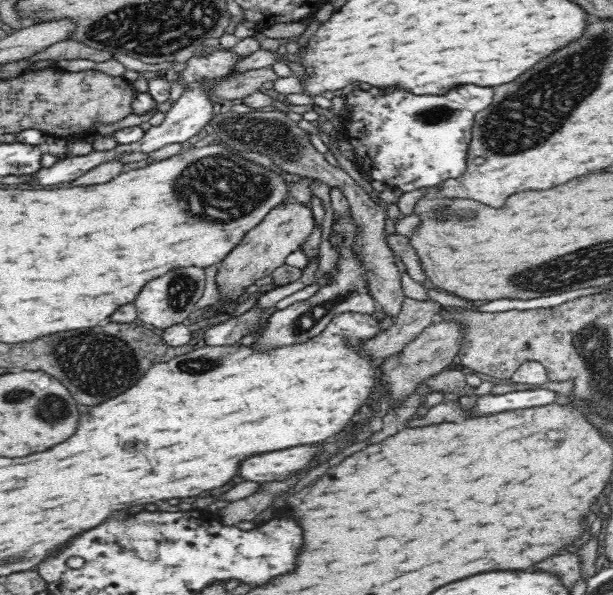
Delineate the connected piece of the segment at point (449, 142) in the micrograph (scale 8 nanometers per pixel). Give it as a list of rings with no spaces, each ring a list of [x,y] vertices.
[[[462,85],[442,97],[417,96],[406,91],[394,91],[385,95],[378,89],[361,91],[355,87],[345,96],[346,107],[348,106],[348,110],[352,108],[352,112],[351,118],[350,111],[345,118],[347,130],[344,138],[354,146],[355,161],[360,169],[368,172],[373,180],[398,188],[402,194],[421,187],[438,186],[443,181],[460,177],[466,171],[467,153],[472,143],[472,126],[475,124],[476,114],[493,103],[493,95],[493,88],[478,85]]]

